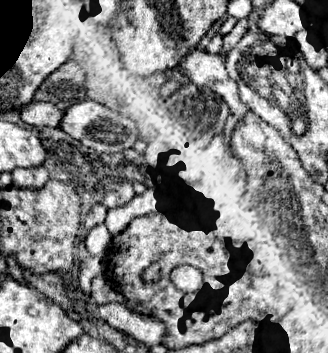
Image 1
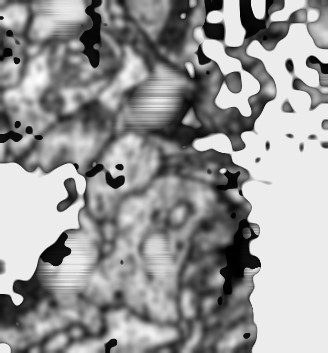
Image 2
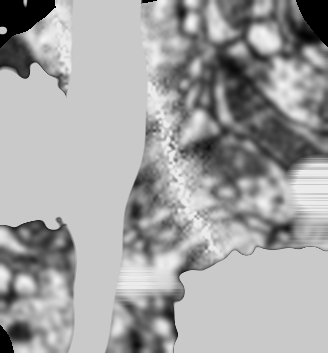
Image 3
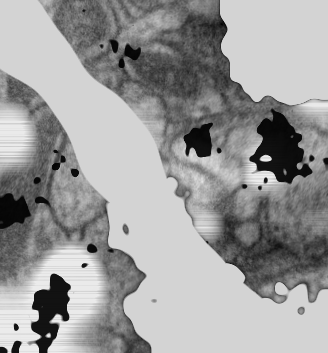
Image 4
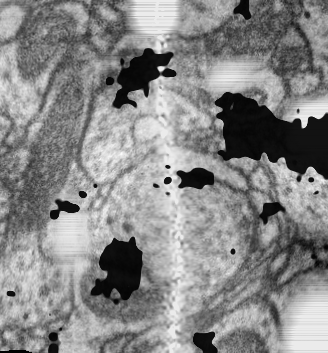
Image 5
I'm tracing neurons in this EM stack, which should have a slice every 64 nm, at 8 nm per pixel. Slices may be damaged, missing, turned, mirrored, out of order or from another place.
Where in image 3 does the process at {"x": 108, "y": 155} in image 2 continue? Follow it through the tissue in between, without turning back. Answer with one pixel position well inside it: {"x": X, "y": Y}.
{"x": 273, "y": 195}

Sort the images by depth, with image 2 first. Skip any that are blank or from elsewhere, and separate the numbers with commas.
2, 1, 4, 5, 3

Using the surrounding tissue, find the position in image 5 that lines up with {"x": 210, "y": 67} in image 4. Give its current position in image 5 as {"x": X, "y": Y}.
{"x": 194, "y": 85}

